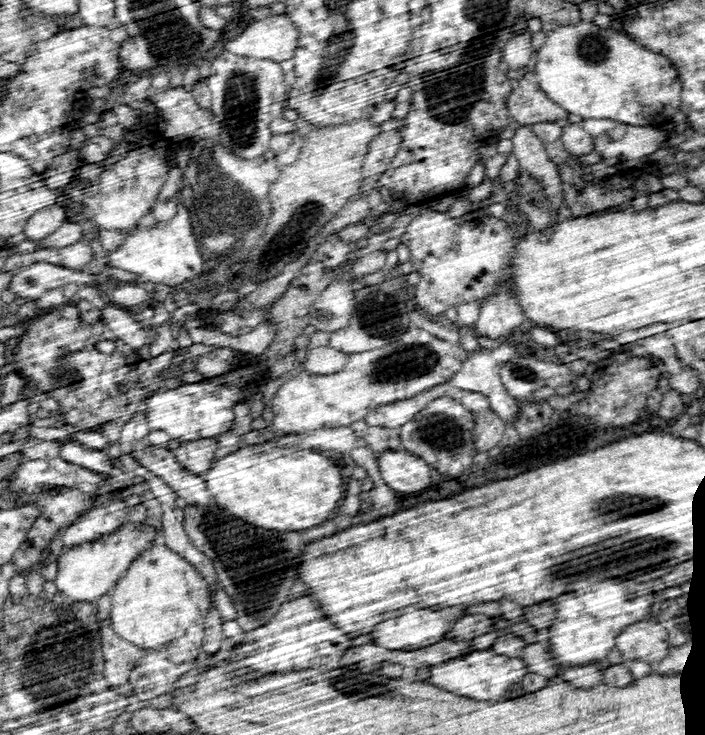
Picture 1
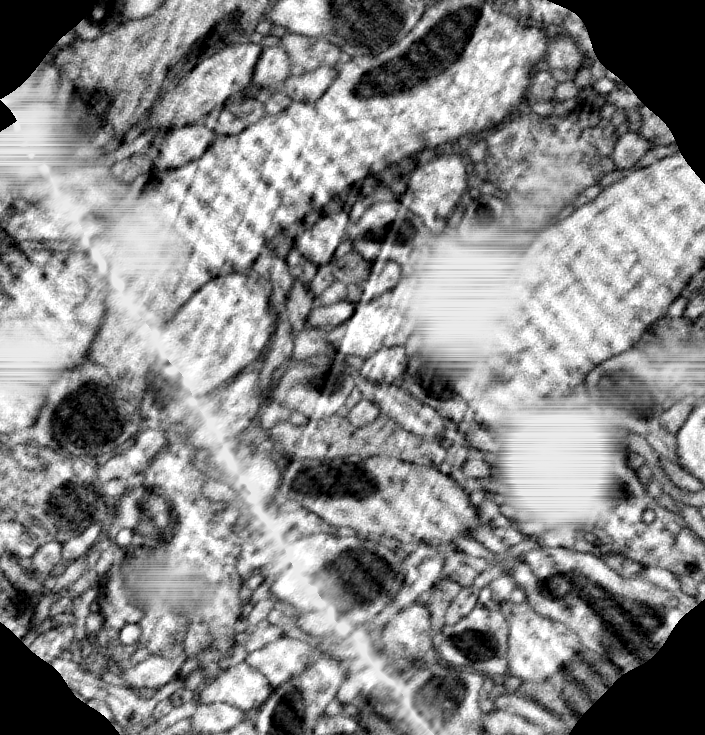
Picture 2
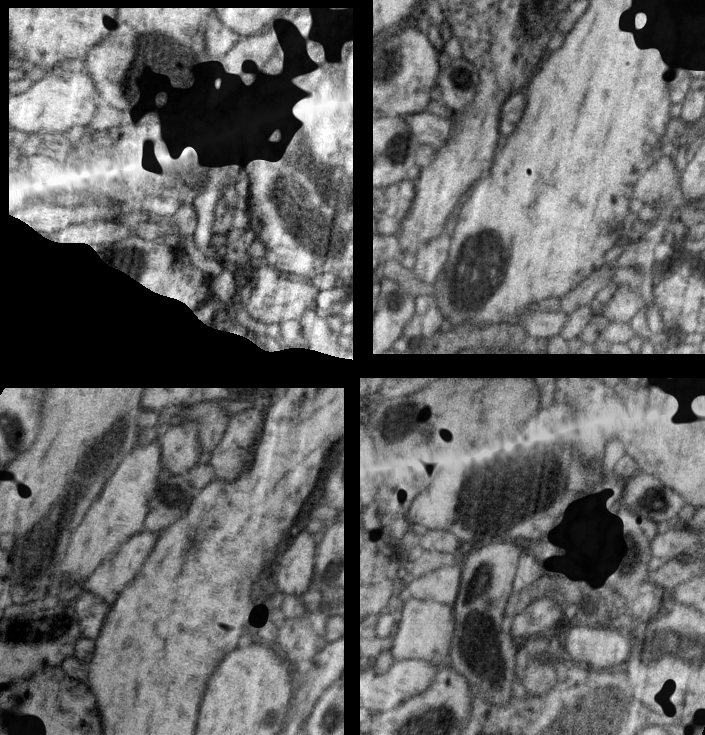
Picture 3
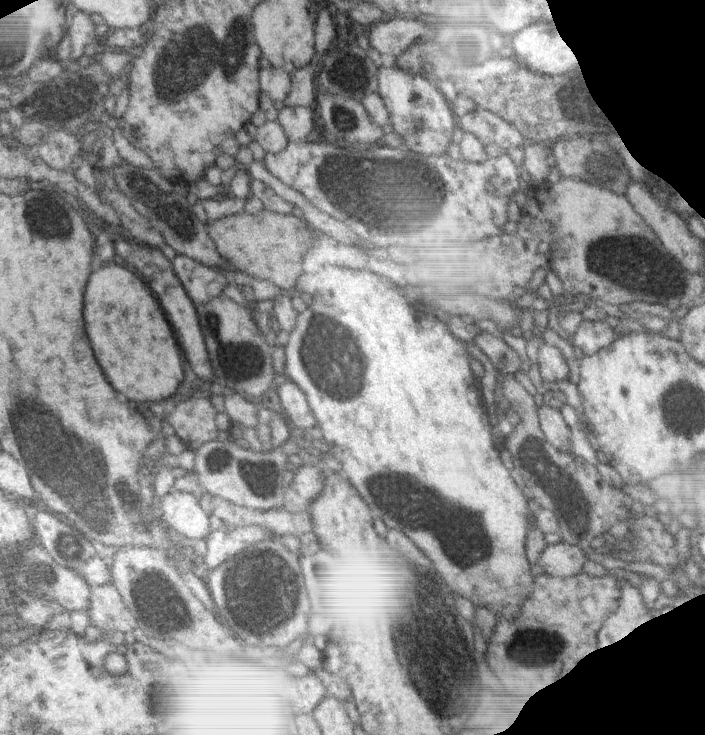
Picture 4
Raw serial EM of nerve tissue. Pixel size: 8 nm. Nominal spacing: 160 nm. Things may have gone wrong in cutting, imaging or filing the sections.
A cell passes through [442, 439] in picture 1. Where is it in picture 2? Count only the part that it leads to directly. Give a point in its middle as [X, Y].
[365, 281]

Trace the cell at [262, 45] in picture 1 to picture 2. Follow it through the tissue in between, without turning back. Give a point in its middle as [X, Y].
[538, 646]

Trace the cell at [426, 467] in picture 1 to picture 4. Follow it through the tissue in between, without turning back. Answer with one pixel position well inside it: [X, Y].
[180, 510]

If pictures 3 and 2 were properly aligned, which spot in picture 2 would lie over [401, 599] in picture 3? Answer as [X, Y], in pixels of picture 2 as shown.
[234, 654]

